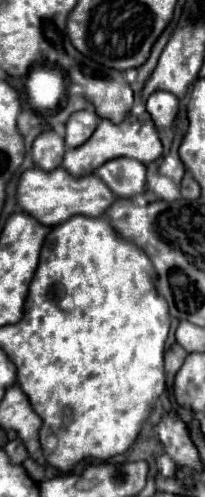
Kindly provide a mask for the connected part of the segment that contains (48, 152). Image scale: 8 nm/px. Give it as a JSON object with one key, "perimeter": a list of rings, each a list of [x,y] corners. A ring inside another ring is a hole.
{"perimeter":[[[45,131],[35,139],[31,157],[35,161],[35,167],[49,173],[49,171],[55,171],[57,167],[61,167],[65,151],[67,149],[65,149],[63,137],[59,137],[55,131]]]}

